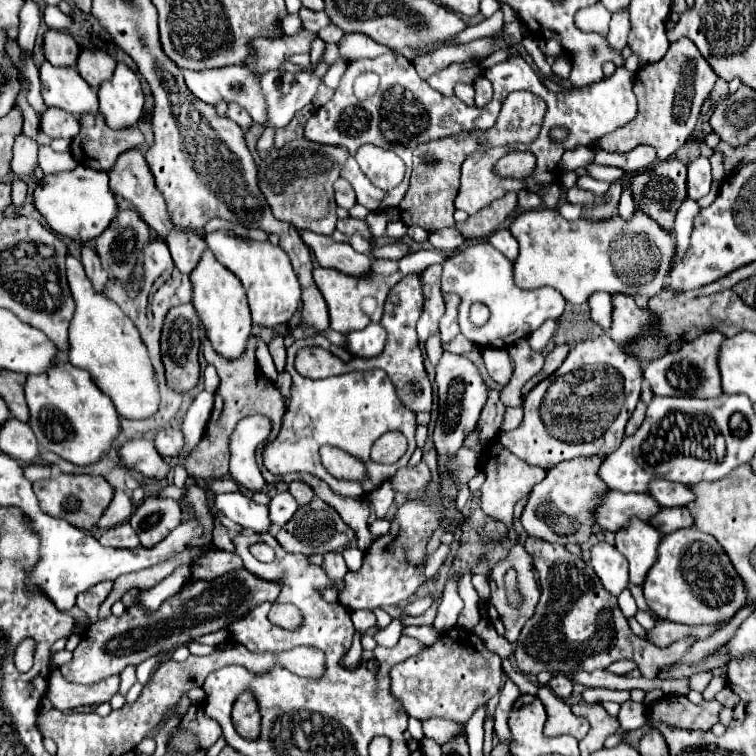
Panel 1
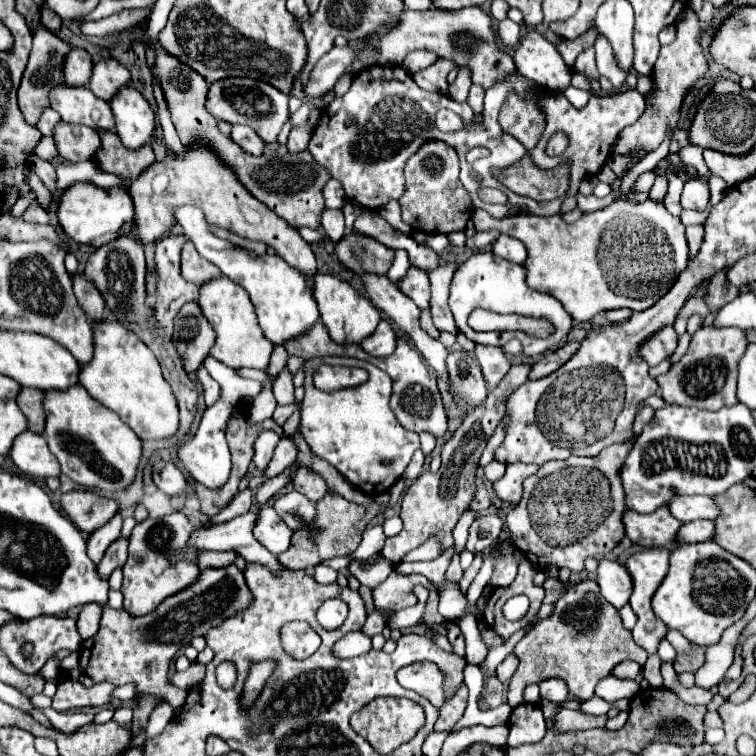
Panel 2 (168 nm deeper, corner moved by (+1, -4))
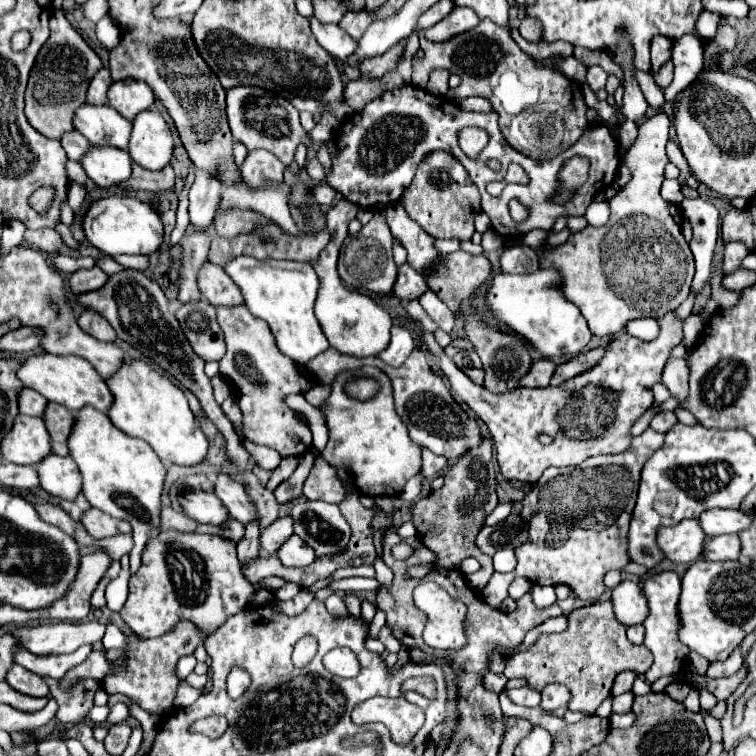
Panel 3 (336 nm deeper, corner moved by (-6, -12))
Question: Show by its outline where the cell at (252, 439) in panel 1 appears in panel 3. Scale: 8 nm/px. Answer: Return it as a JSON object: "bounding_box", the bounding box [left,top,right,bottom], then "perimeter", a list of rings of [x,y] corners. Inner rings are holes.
{"bounding_box":[217,304,313,458],"perimeter":[[[245,304],[235,308],[217,308],[217,322],[227,342],[227,354],[219,360],[219,366],[221,374],[233,382],[231,386],[243,412],[245,438],[277,450],[281,458],[307,452],[311,448],[311,430],[283,404],[283,398],[287,394],[305,394],[313,386],[311,376],[303,376],[297,370],[297,364],[279,352],[267,324],[251,316]]]}

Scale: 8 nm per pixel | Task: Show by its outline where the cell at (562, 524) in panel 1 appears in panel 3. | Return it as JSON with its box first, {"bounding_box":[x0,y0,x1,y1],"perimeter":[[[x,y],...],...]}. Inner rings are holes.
{"bounding_box":[481,428,663,610],"perimeter":[[[647,428],[641,436],[633,438],[629,450],[615,454],[615,456],[597,456],[589,458],[581,466],[567,466],[567,468],[547,468],[533,486],[533,490],[523,498],[521,518],[527,518],[527,542],[523,542],[519,548],[515,548],[517,556],[517,568],[511,574],[493,574],[489,584],[481,590],[481,596],[487,606],[497,610],[501,602],[505,600],[505,592],[513,578],[523,576],[531,580],[533,584],[541,586],[555,586],[555,584],[567,584],[575,590],[577,598],[585,602],[595,602],[603,590],[603,576],[609,570],[621,570],[627,560],[627,532],[629,532],[629,520],[635,506],[635,492],[639,488],[639,474],[645,464],[645,460],[663,444],[663,434]]]}

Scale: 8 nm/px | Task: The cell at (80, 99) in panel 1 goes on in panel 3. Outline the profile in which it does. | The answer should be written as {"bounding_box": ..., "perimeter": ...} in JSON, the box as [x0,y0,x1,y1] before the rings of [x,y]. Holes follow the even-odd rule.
{"bounding_box":[73,104,131,150],"perimeter":[[[83,104],[75,110],[73,126],[79,130],[91,144],[95,146],[117,146],[127,150],[127,142],[131,136],[131,122],[123,118],[109,104],[91,106]]]}

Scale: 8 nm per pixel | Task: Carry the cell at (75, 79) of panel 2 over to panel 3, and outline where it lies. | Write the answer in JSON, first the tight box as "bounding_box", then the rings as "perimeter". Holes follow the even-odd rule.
{"bounding_box":[87,68,111,106],"perimeter":[[[101,68],[95,76],[93,76],[93,80],[91,80],[91,84],[89,84],[89,90],[87,90],[87,104],[93,104],[93,106],[101,106],[101,104],[107,104],[107,90],[109,90],[109,86],[111,86],[111,74],[109,74],[109,70],[107,68]]]}

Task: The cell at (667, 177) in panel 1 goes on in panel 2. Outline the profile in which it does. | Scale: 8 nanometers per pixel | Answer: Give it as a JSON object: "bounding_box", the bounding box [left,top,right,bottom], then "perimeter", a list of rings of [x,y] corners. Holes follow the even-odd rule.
{"bounding_box":[650,176,668,200],"perimeter":[[[658,176],[656,178],[656,182],[654,182],[654,186],[652,186],[652,190],[650,190],[650,198],[652,200],[664,200],[664,194],[666,194],[666,190],[668,190],[668,180],[664,178],[664,176]]]}

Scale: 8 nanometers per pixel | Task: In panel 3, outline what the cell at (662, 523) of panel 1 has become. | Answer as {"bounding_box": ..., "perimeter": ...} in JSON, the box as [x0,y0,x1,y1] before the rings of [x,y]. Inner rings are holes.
{"bounding_box":[703,534,739,560],"perimeter":[[[737,534],[713,536],[703,544],[703,558],[707,560],[737,560],[739,558],[739,538]]]}

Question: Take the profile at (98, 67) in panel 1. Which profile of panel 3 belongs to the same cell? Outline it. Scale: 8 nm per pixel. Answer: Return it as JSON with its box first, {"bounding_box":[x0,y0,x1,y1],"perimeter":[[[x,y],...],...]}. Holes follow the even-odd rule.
{"bounding_box":[107,80,155,120],"perimeter":[[[135,80],[113,82],[107,92],[107,98],[109,104],[127,120],[133,120],[135,114],[149,110],[151,104],[155,102],[153,90],[145,82],[135,82]]]}

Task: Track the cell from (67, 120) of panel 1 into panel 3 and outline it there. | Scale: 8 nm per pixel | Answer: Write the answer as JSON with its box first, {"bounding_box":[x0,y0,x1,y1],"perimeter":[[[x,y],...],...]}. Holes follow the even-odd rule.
{"bounding_box":[83,146,131,188],"perimeter":[[[91,146],[83,156],[85,174],[101,188],[109,188],[131,176],[131,158],[127,150],[111,146]]]}

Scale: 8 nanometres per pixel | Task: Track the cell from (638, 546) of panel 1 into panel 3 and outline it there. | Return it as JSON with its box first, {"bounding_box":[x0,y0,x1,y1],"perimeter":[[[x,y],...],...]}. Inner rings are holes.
{"bounding_box":[643,570,689,682],"perimeter":[[[665,570],[665,572],[659,572],[651,578],[647,578],[643,582],[643,592],[647,596],[647,604],[649,604],[649,614],[643,622],[645,626],[645,640],[643,644],[651,650],[655,662],[653,666],[649,668],[649,672],[645,674],[647,682],[655,682],[657,678],[661,676],[667,676],[667,674],[677,674],[679,670],[685,668],[685,662],[687,662],[687,654],[689,654],[689,648],[683,646],[677,638],[677,630],[679,630],[679,616],[677,616],[677,600],[679,600],[679,592],[681,592],[681,578],[671,572],[671,570]]]}

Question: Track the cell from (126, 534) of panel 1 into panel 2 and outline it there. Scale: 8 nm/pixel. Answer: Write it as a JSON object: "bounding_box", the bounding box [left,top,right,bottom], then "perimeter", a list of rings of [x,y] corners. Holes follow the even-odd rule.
{"bounding_box":[98,538,128,580],"perimeter":[[[118,538],[116,542],[110,544],[108,552],[104,554],[102,562],[98,564],[98,576],[102,580],[108,580],[110,574],[112,574],[112,570],[124,566],[126,558],[128,558],[128,540],[126,538]]]}

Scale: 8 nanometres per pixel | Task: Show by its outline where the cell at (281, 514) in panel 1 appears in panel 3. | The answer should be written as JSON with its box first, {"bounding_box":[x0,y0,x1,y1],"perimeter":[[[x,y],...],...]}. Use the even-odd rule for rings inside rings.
{"bounding_box":[291,500,351,556],"perimeter":[[[319,500],[299,502],[291,510],[291,518],[295,518],[295,534],[303,538],[317,556],[345,550],[351,530],[335,504]]]}

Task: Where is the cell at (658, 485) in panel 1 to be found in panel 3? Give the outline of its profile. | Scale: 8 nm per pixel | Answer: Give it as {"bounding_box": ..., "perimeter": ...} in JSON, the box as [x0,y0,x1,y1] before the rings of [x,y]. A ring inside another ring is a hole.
{"bounding_box":[699,508,751,536],"perimeter":[[[711,508],[707,512],[701,512],[699,526],[707,536],[719,536],[719,534],[737,534],[739,530],[745,530],[751,524],[747,516],[743,516],[741,510],[723,510],[723,508]]]}

